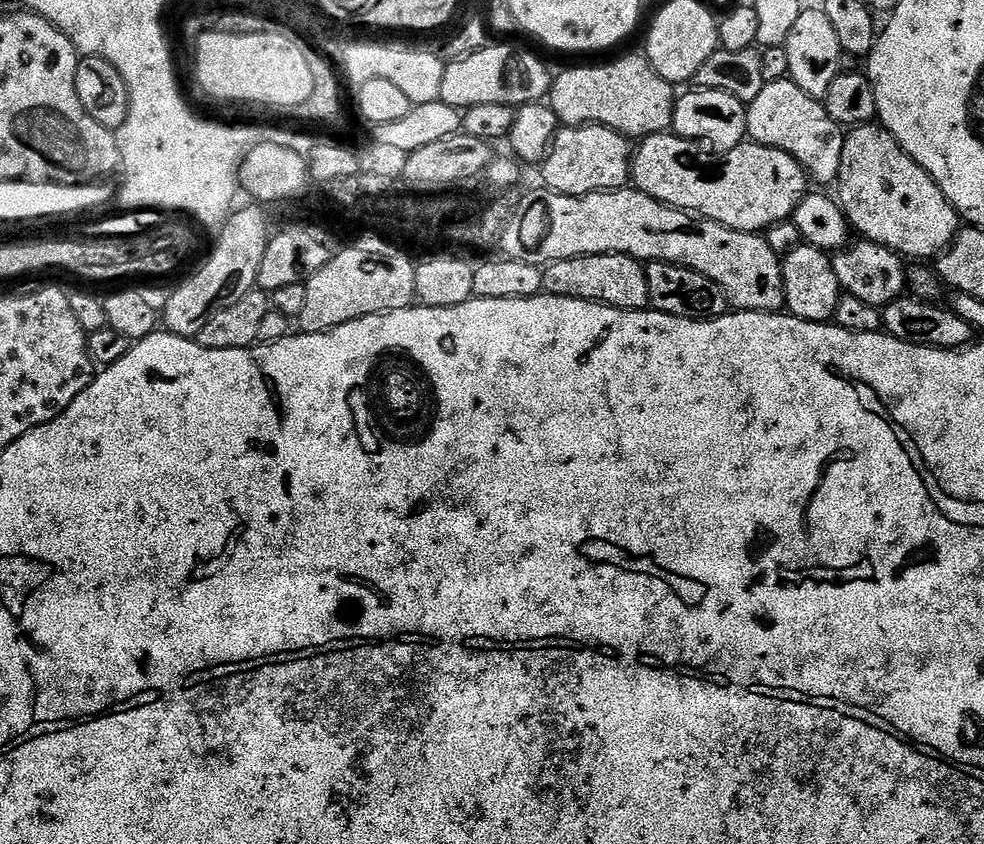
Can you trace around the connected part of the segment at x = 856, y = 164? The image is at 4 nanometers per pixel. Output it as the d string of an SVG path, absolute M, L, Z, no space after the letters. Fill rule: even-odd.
M879 123L860 124L845 135L842 146L842 166L838 181L838 203L848 217L849 225L860 231L859 235L865 240L873 240L876 244L884 244L891 252L900 253L901 257L932 256L939 257L940 253L956 239L956 233L961 231L962 221L954 206L944 197L942 190L902 150L890 133Z

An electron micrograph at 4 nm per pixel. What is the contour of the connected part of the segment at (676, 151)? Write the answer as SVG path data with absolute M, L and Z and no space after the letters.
M671 131L643 137L635 145L630 180L639 192L645 192L650 198L668 204L671 208L681 208L683 212L691 212L739 232L757 234L784 220L793 219L796 207L810 188L808 173L798 161L790 158L790 154L786 154L786 150L745 142L734 146L734 150L717 154L715 151L705 150L697 141L684 140Z

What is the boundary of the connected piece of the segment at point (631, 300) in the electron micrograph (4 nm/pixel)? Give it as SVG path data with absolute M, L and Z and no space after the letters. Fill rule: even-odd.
M617 252L597 256L575 256L565 260L554 260L545 265L544 292L550 296L565 296L611 308L625 308L638 312L649 307L650 286L646 286L645 265L632 256Z

